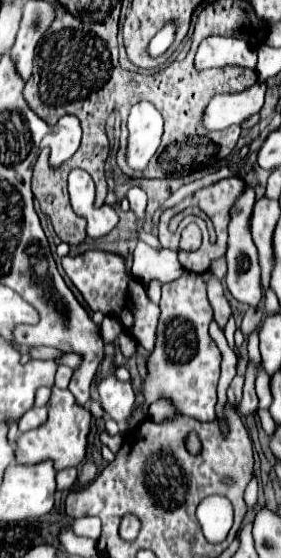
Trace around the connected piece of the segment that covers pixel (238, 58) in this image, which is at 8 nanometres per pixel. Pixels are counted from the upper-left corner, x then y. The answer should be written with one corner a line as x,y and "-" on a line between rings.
211,35
200,43
196,53
196,69
240,65
254,69
257,64
257,49
237,37

